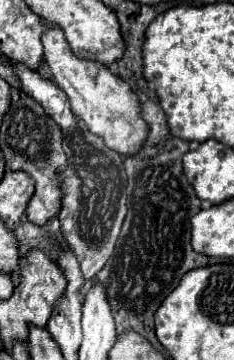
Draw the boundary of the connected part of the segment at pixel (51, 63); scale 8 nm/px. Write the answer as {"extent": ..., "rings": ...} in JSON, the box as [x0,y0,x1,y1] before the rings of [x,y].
{"extent":[42,24,146,156],"rings":[[[50,24],[48,30],[42,36],[42,46],[44,46],[44,62],[52,70],[54,82],[66,92],[72,112],[80,116],[86,126],[104,140],[104,144],[112,150],[116,150],[122,156],[132,156],[140,150],[144,138],[146,138],[146,122],[140,116],[138,108],[138,98],[130,90],[130,86],[114,76],[104,64],[88,58],[78,58],[72,54],[60,26]]]}

